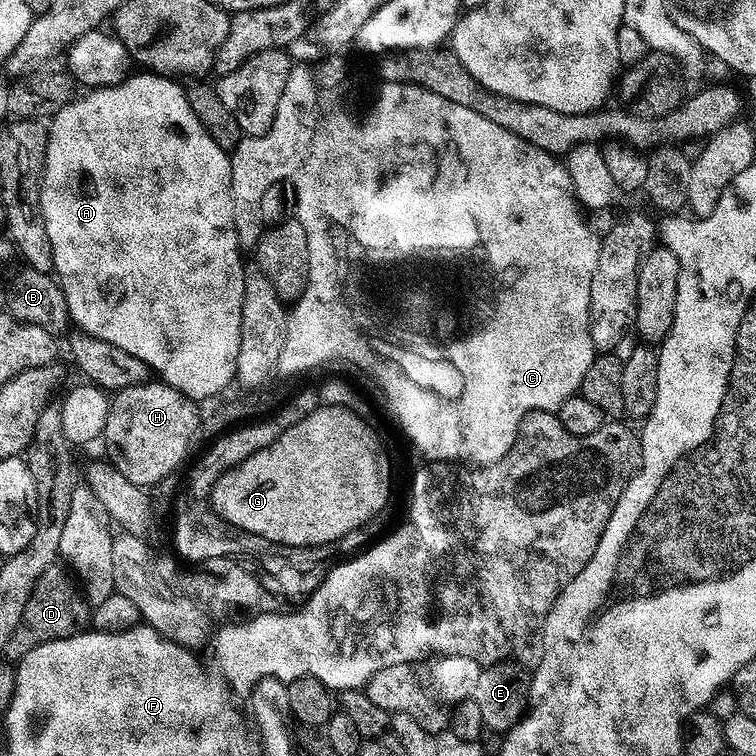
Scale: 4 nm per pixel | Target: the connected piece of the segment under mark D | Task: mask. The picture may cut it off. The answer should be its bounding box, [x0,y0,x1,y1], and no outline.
[7,563,86,658]

